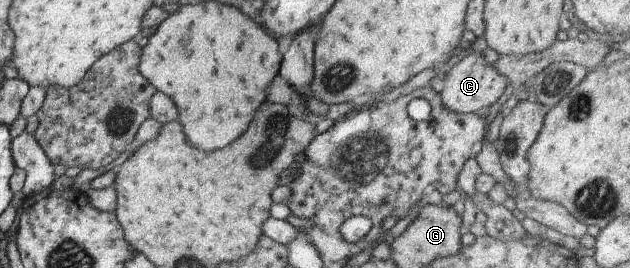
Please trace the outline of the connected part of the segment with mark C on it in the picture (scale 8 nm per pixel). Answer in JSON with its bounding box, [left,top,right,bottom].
[440,45,507,113]

